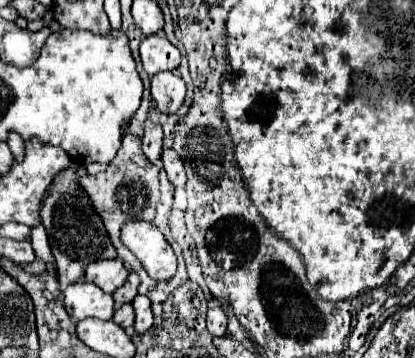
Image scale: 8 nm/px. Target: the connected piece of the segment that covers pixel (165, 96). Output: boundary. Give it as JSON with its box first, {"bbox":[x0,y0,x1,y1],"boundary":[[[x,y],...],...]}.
{"bbox":[151,72,185,114],"boundary":[[[163,72],[151,78],[151,100],[165,114],[175,114],[185,98],[185,82],[173,74]]]}

